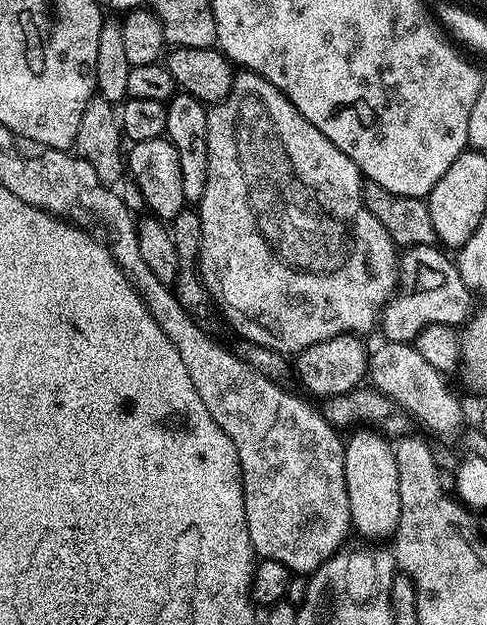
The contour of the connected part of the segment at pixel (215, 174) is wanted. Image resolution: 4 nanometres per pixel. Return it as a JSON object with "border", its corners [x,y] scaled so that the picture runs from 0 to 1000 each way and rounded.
{"border":[[[495,112],[478,123],[478,136],[470,149],[454,162],[427,174],[425,189],[425,253],[429,254],[429,277],[425,278],[425,304],[417,304],[417,317],[409,322],[417,381],[413,382],[413,406],[409,411],[409,434],[421,462],[448,488],[470,493],[462,506],[470,518],[489,531],[489,539],[524,547],[532,554],[548,554],[567,563],[608,566],[630,560],[630,554],[647,554],[671,541],[706,538],[710,534],[752,534],[768,530],[778,512],[778,498],[805,472],[819,448],[819,413],[807,382],[778,362],[770,342],[754,336],[741,315],[745,283],[741,275],[680,227],[680,221],[665,218],[571,141],[548,125],[509,112]]]}

